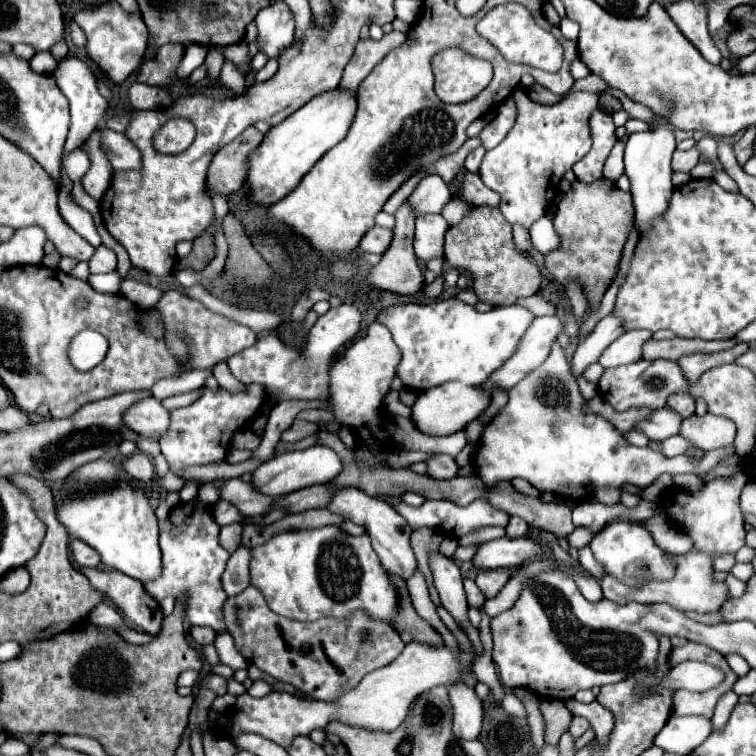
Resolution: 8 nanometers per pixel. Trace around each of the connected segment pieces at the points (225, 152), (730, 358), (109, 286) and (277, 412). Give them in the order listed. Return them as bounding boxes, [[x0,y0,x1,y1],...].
[[209,128,263,196],[679,342,749,382],[89,271,123,294],[253,400,321,460]]

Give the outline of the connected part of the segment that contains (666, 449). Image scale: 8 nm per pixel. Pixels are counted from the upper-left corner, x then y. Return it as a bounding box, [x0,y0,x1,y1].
[661,434,691,456]

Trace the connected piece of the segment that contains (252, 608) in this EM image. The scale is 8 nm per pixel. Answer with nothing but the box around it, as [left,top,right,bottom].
[223,586,405,702]

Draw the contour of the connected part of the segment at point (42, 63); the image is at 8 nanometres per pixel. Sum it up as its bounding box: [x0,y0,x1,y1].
[29,52,57,74]

